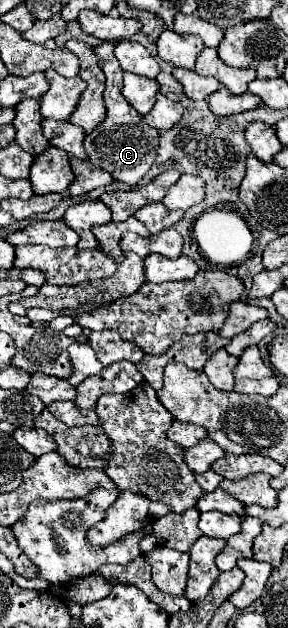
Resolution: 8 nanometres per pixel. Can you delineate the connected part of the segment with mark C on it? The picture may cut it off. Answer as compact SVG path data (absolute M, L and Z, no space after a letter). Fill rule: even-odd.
M103 42L99 46L93 48L105 76L105 108L107 108L107 116L105 120L91 132L85 136L83 140L83 148L89 156L89 160L93 164L97 164L99 168L107 170L115 180L125 182L129 186L135 186L151 168L155 156L157 156L157 148L159 148L159 132L155 128L149 128L149 124L143 122L143 116L129 106L129 102L123 98L121 94L121 80L123 80L123 70L117 64L117 58L113 56L113 44L111 42Z

